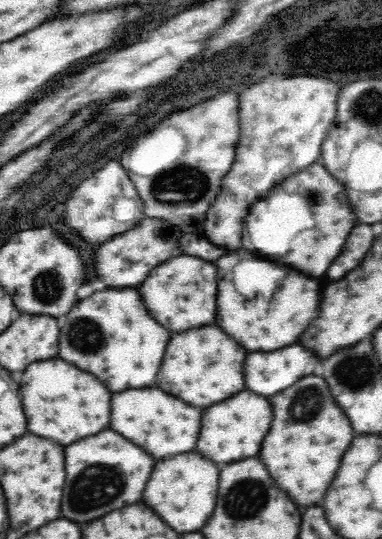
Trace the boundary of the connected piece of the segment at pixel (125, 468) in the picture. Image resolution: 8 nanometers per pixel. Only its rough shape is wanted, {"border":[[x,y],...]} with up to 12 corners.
{"border":[[102,431],[64,449],[62,517],[140,501],[154,459]]}

